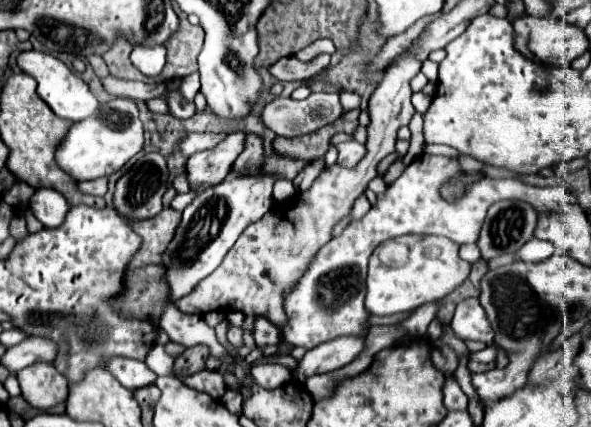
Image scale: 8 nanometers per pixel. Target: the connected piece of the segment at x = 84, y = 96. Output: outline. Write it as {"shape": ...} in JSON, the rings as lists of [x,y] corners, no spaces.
{"shape":[[[24,51],[18,55],[16,59],[18,67],[36,79],[38,83],[38,89],[36,93],[40,95],[42,101],[48,103],[48,107],[62,119],[70,119],[70,121],[78,121],[78,119],[86,119],[86,115],[92,115],[96,109],[98,109],[98,101],[96,97],[92,95],[92,91],[88,89],[88,85],[74,73],[70,71],[60,59],[48,55],[48,53],[42,53],[42,51]]]}

